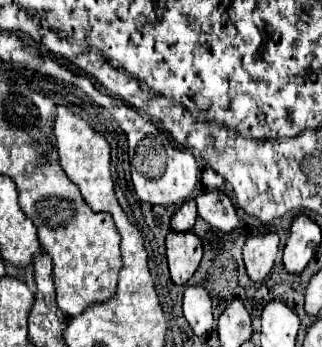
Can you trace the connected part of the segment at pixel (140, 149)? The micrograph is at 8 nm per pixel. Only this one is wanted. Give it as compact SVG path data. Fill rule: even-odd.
M119 104L115 110L115 118L127 136L131 182L137 196L143 202L159 206L179 206L189 200L191 192L199 182L199 166L195 162L195 156L189 150L177 148L155 124L145 120L139 112L131 110L129 106Z

